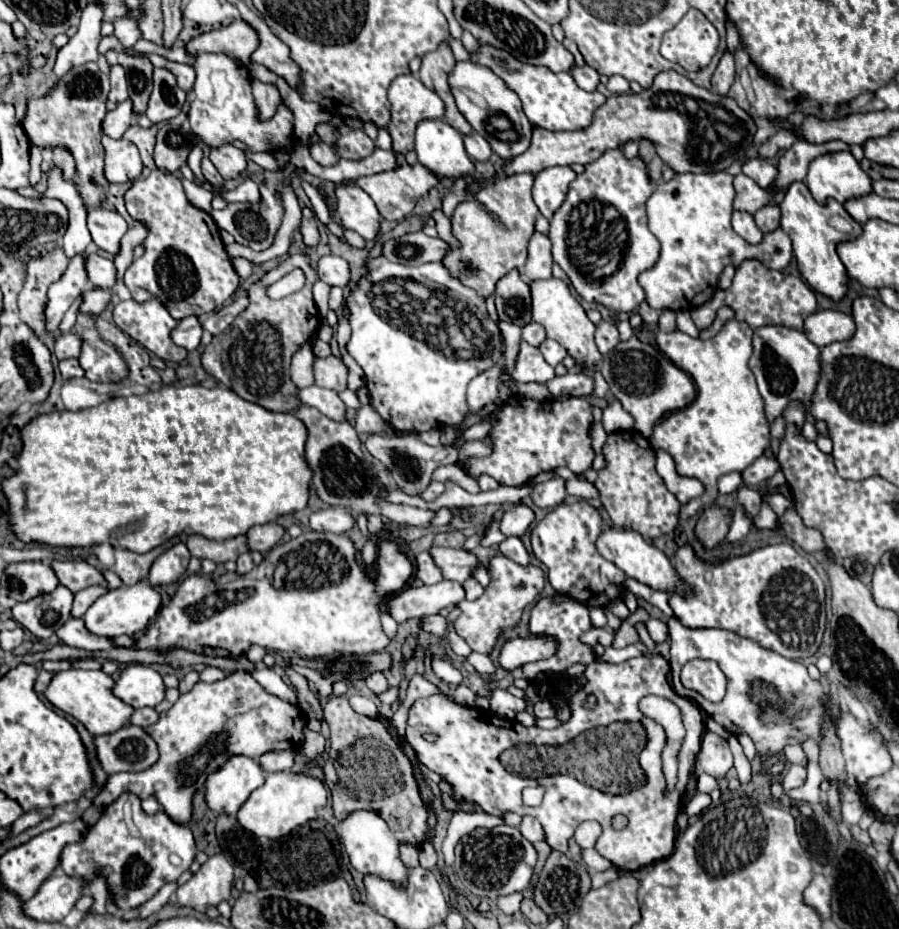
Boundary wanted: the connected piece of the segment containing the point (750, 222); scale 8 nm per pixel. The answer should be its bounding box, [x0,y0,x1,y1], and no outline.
[733,213,763,245]

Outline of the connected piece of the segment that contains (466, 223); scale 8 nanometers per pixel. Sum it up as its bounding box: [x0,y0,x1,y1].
[442,173,539,297]

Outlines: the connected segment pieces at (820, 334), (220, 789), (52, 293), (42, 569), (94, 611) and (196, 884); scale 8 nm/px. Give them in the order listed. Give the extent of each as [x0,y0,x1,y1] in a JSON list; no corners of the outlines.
[[805,311,855,347],[207,757,265,815],[45,253,89,331],[5,561,59,601],[83,581,161,637],[177,853,234,913]]

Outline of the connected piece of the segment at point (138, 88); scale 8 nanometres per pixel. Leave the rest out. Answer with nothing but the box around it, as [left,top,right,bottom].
[105,51,153,115]

